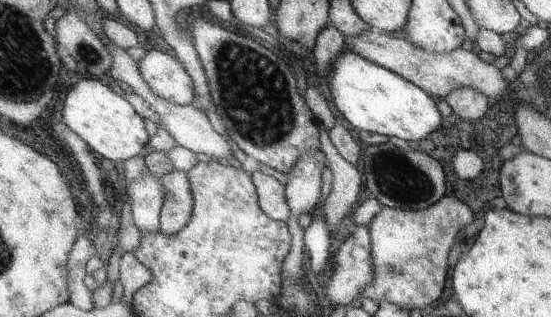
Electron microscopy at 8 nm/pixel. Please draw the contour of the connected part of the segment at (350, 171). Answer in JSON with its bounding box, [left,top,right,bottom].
[320,127,362,227]

